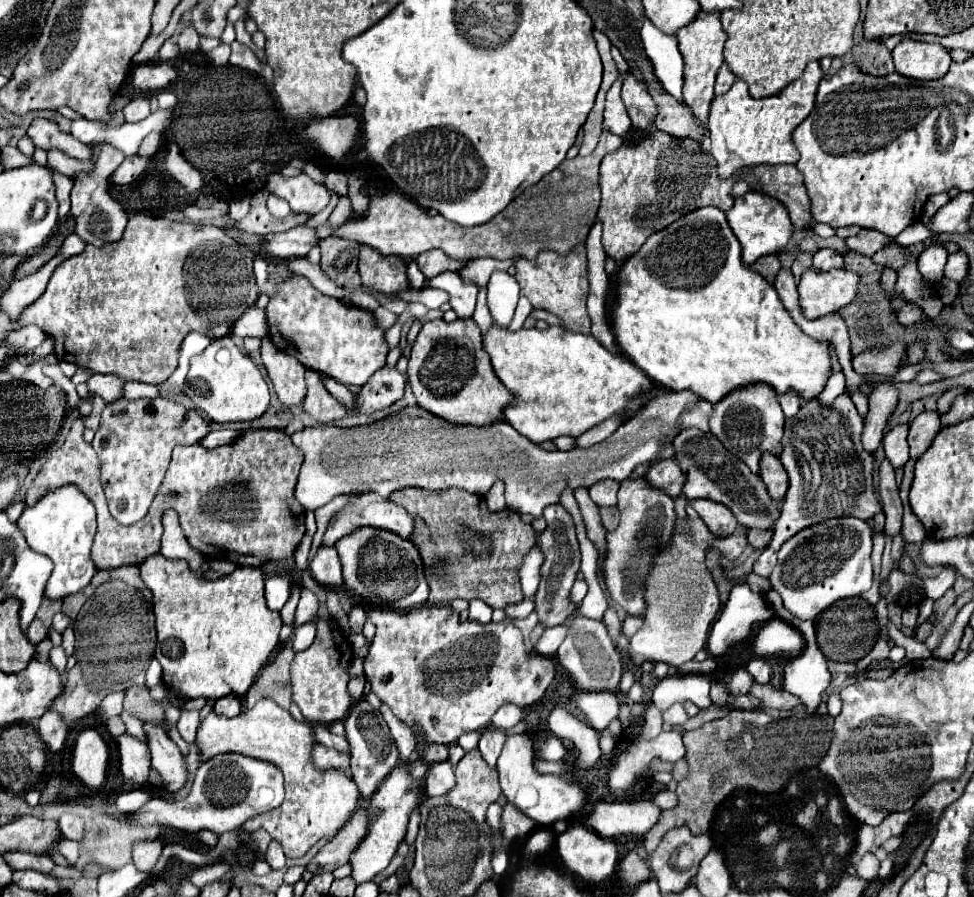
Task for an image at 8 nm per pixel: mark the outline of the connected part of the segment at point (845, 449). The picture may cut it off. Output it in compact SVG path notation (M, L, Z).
M847 393L839 395L831 405L823 405L817 399L807 401L795 417L785 421L781 463L789 473L791 485L775 525L775 535L769 547L757 557L753 573L769 577L781 545L815 523L833 517L857 517L867 521L883 509L875 491L875 457L863 449L861 433L863 419Z

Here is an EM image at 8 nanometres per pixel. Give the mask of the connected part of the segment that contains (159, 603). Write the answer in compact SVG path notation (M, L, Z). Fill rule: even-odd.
M159 553L157 555L151 555L149 559L145 559L141 563L141 579L147 585L147 589L151 589L151 593L153 593L153 613L155 613L155 619L157 619L157 651L155 651L155 659L163 667L163 683L165 683L165 687L169 691L183 693L189 699L195 699L195 697L219 699L219 697L227 697L229 693L237 693L241 697L241 695L247 693L247 689L255 681L259 669L267 663L267 659L271 657L273 649L277 647L277 637L279 637L279 631L281 631L281 625L283 625L279 613L277 611L271 611L265 605L265 597L263 597L263 585L265 585L263 581L265 581L265 575L261 575L261 573L263 571L257 569L257 567L237 567L231 575L225 575L225 577L219 577L219 579L205 579L201 573L191 571L191 567L189 567L187 561L169 561L163 555L159 555Z

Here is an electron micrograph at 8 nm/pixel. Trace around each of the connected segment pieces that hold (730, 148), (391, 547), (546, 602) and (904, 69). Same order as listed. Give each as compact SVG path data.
M811 61L803 71L803 75L793 83L789 83L779 95L753 99L743 79L737 79L727 93L717 95L711 101L707 127L713 141L711 155L717 161L719 177L727 179L729 175L733 175L735 169L749 165L797 163L799 151L793 145L791 133L811 113L821 79L823 79L823 71L819 61Z
M365 527L337 541L335 547L343 563L343 579L347 591L359 595L367 609L419 607L427 601L429 585L423 575L423 563L419 551L409 539L389 531Z
M547 507L543 511L543 517L547 521L547 529L539 535L539 545L545 555L543 569L541 569L541 583L535 599L535 611L539 615L539 621L545 627L555 627L561 625L561 619L565 619L577 605L569 601L569 589L573 587L577 573L579 573L579 563L581 563L581 553L579 553L579 541L575 537L575 525L571 515L565 511L565 507Z
M903 39L893 49L893 61L897 73L919 81L941 79L951 65L951 57L945 47L913 39Z

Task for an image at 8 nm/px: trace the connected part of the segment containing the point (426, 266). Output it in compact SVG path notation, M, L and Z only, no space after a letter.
M431 249L431 251L425 251L423 255L419 255L415 259L415 263L419 265L419 271L425 275L425 279L431 279L439 273L445 273L445 271L457 271L457 269L463 269L467 265L467 261L459 261L459 259L451 259L449 255L445 255L443 251L439 249Z

